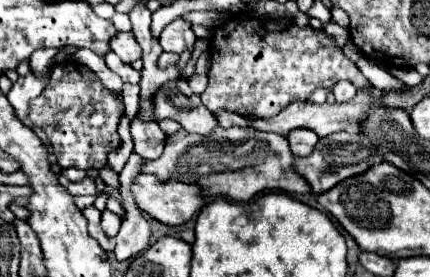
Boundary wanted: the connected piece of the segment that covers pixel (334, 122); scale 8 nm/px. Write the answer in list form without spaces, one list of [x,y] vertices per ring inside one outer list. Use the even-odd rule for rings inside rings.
[[[359,89],[355,99],[349,101],[349,103],[323,103],[323,105],[317,105],[317,103],[311,103],[311,101],[291,101],[279,115],[269,117],[269,119],[259,119],[259,117],[245,117],[249,121],[249,125],[253,129],[259,129],[259,131],[273,131],[281,137],[287,137],[289,131],[297,129],[297,127],[305,127],[305,129],[311,129],[315,131],[319,137],[327,137],[331,133],[339,133],[339,131],[347,131],[347,133],[357,133],[359,127],[361,127],[361,121],[363,121],[363,111],[367,111],[367,103],[371,103],[369,99],[369,89]]]

